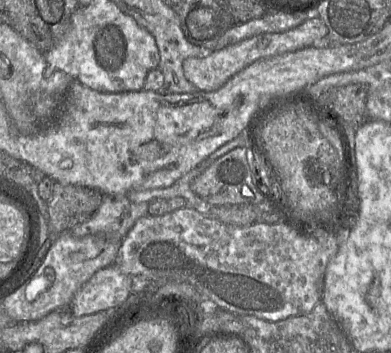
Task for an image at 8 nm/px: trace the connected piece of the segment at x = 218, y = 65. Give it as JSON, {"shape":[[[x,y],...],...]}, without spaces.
{"shape":[[[319,17],[310,18],[285,32],[255,35],[236,44],[214,50],[205,57],[189,57],[183,62],[183,72],[185,77],[199,90],[206,92],[215,91],[256,60],[313,46],[315,41],[325,38],[327,34],[327,26]]]}

